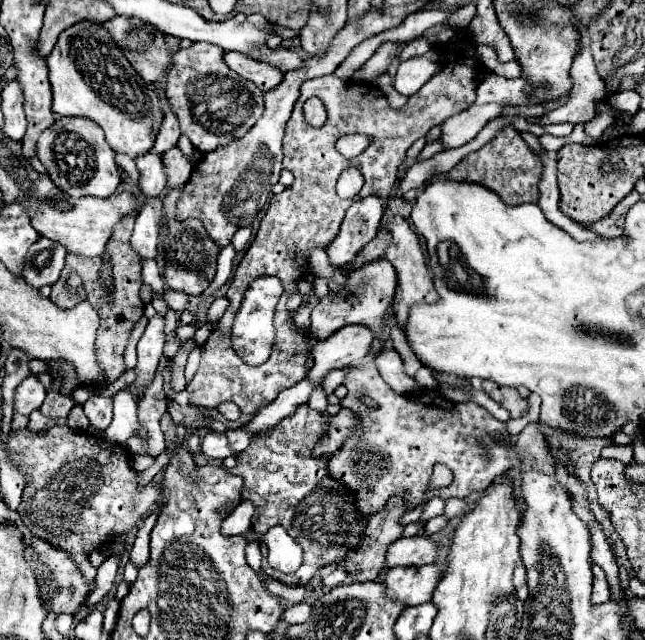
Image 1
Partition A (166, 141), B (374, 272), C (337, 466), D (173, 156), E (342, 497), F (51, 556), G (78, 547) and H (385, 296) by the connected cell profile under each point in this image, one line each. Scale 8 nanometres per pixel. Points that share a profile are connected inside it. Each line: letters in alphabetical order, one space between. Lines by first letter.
A
B H
C
D
E
F
G

